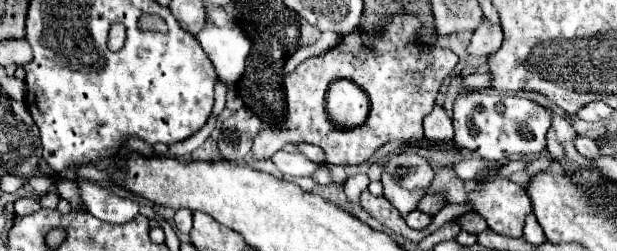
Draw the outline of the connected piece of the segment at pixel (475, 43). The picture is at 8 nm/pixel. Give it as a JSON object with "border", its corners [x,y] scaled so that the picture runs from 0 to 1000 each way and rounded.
{"border":[[[791,80],[781,88],[781,112],[775,112],[759,175],[759,215],[768,231],[804,215],[814,183],[814,112],[797,104]]]}

